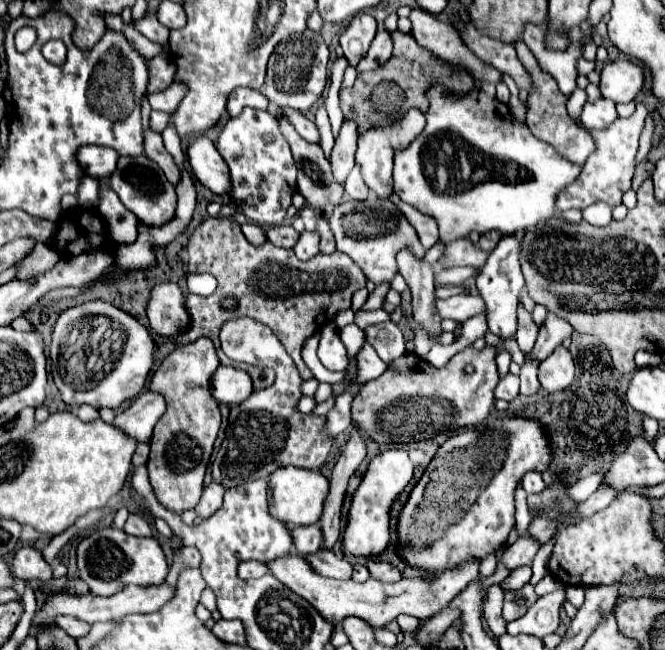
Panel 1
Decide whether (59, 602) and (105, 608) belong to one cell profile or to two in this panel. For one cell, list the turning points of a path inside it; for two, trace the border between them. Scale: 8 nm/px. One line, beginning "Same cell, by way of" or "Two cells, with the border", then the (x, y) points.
Same cell, by way of (82, 607)

